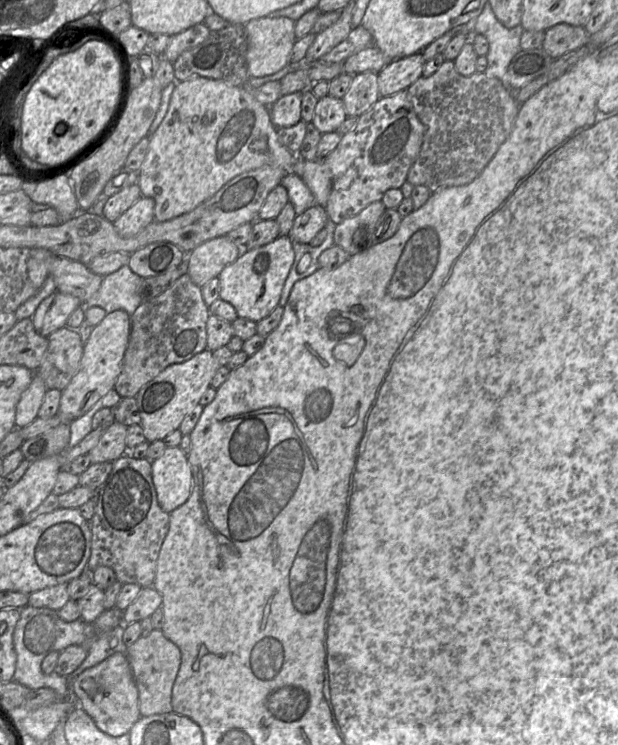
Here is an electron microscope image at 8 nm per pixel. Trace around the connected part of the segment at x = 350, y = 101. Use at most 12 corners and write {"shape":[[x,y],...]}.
{"shape":[[378,73],[353,77],[342,98],[359,117],[380,98]]}

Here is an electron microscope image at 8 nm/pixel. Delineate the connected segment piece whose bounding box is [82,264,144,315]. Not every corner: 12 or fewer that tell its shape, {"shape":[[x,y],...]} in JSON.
{"shape":[[128,264],[103,277],[85,303],[132,315],[142,277]]}

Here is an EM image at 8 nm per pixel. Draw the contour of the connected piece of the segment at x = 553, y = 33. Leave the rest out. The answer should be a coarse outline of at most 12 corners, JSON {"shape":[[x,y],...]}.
{"shape":[[560,23],[545,31],[553,59],[585,47],[583,26]]}

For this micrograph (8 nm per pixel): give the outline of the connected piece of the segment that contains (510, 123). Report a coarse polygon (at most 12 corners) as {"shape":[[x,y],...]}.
{"shape":[[451,60],[407,91],[425,131],[406,181],[477,178],[520,107]]}

